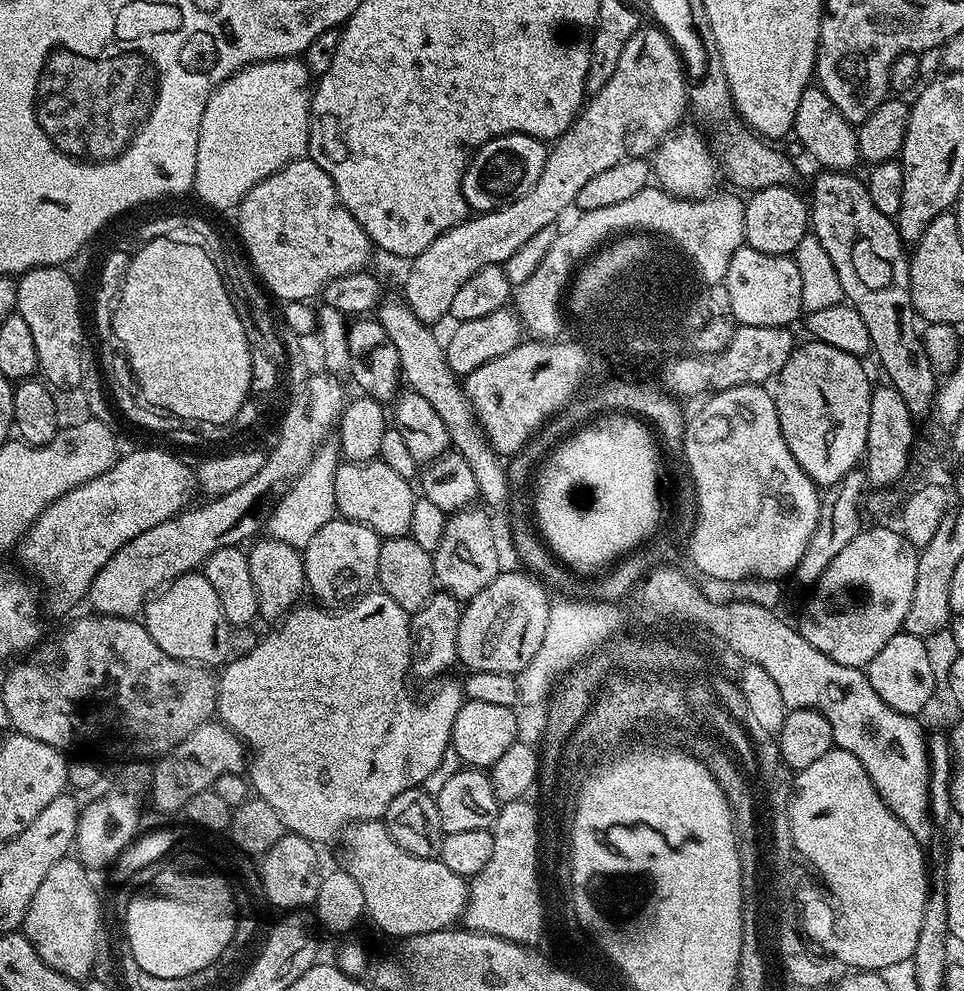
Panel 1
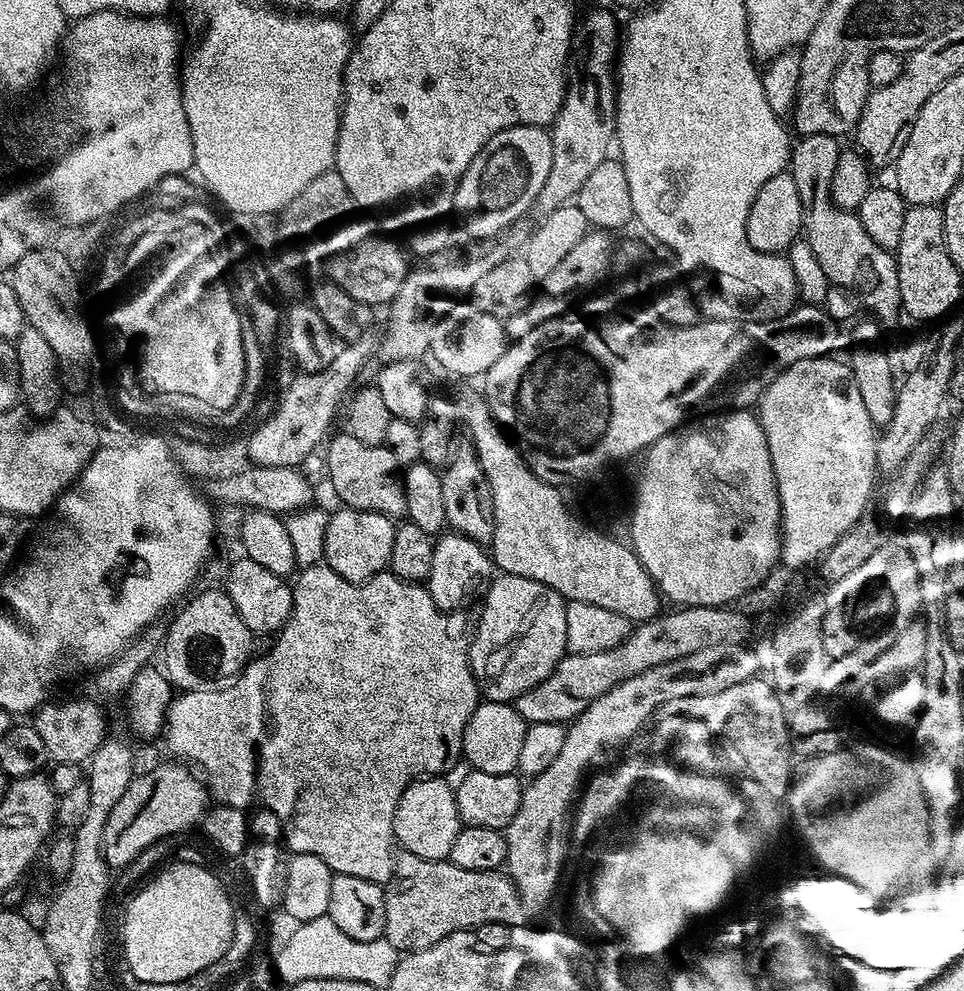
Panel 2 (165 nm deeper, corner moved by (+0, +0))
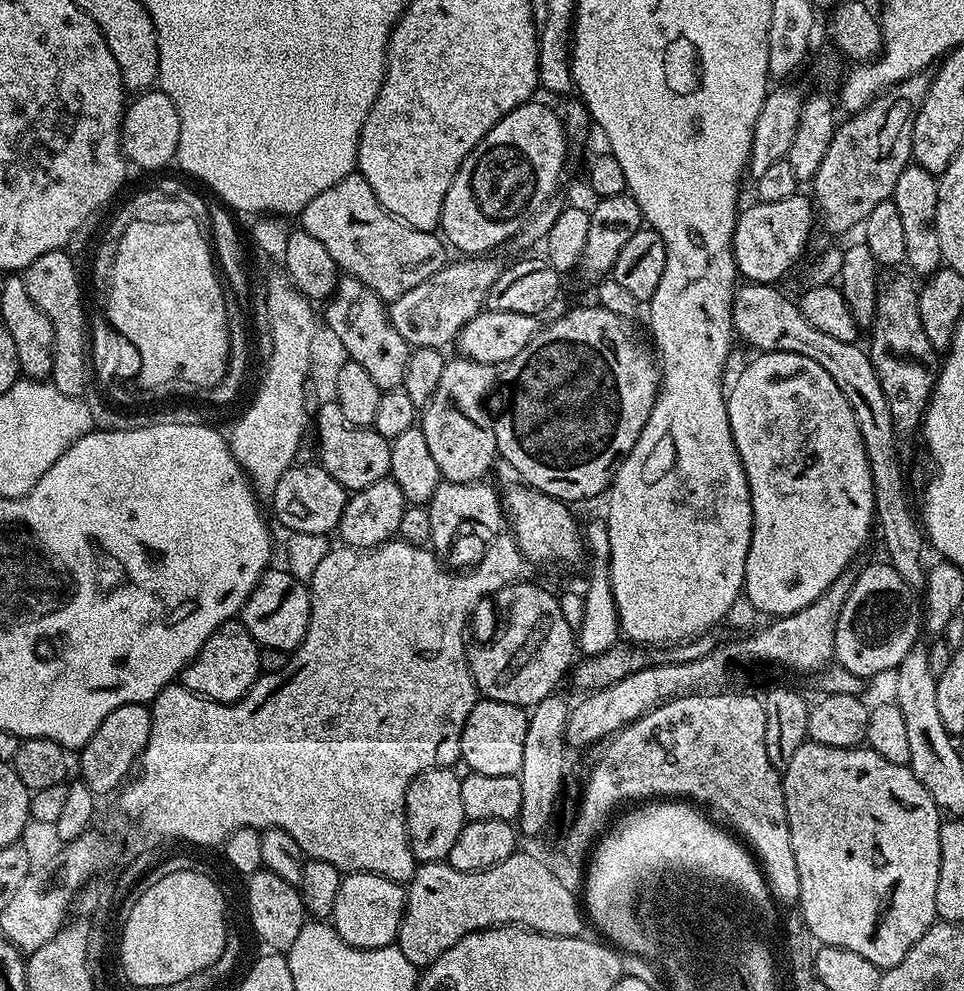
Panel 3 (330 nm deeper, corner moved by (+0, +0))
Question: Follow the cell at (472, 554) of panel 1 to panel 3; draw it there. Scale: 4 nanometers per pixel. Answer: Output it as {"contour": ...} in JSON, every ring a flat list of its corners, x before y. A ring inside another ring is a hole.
{"contour":[[455,358,456,360,449,359,445,363,444,369,442,370,442,379,438,382,438,390,434,390,431,402,422,409,422,419,419,421,419,428,423,430,426,434,426,442,430,446,430,455,434,457,434,462,438,462,438,470,440,471,441,477,449,484,475,484,477,482,483,481,484,476,492,468,492,463,497,463,498,453,496,450,496,435,492,429,494,420,490,415,488,417,488,412,484,409,484,399,488,396,488,391,491,390,495,384,498,384,498,372,493,365,483,364,477,360,470,360,467,358]]}

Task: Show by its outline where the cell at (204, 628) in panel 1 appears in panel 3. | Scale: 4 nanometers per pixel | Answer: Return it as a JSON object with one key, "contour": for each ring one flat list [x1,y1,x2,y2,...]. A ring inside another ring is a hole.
{"contour":[[239,619,227,620,218,630,214,630,214,634,210,634,210,638,206,638,202,650,198,650,192,662,184,667,178,680,197,696,205,696,219,704,233,704,248,693,257,676,261,675,260,655,262,649,250,630,246,630]]}

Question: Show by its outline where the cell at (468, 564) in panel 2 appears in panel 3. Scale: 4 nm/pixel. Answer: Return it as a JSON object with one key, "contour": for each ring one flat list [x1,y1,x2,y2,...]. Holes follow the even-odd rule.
{"contour":[[441,482,426,507,430,514,430,534,432,535,430,547,437,556,452,566,472,566,484,556,485,545,479,544,468,532,496,534,501,531,506,520,501,493,495,492,488,482,475,484]]}

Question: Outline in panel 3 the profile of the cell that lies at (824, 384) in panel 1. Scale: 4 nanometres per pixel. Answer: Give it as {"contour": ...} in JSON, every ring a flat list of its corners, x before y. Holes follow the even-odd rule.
{"contour":[[760,352,753,358,752,364,748,364,736,376,732,388,727,389,726,403,728,405,728,417,730,418,730,430,734,434,734,446,740,455,742,466,746,470,746,482,750,490,750,502,752,503,752,537,750,538,750,554,746,558,746,574,744,575,743,595,754,602,754,606,768,618,781,616,793,616,798,610,810,606,810,602,824,593,826,586,838,578,848,565,857,559,856,555,864,548,868,535,874,532,874,486,870,478,870,466,866,458,866,450,862,446,862,434,858,434,858,422,854,422,854,410,850,410,850,402,838,390,834,378,814,362,814,358,806,358,802,354,790,354,789,352]]}

